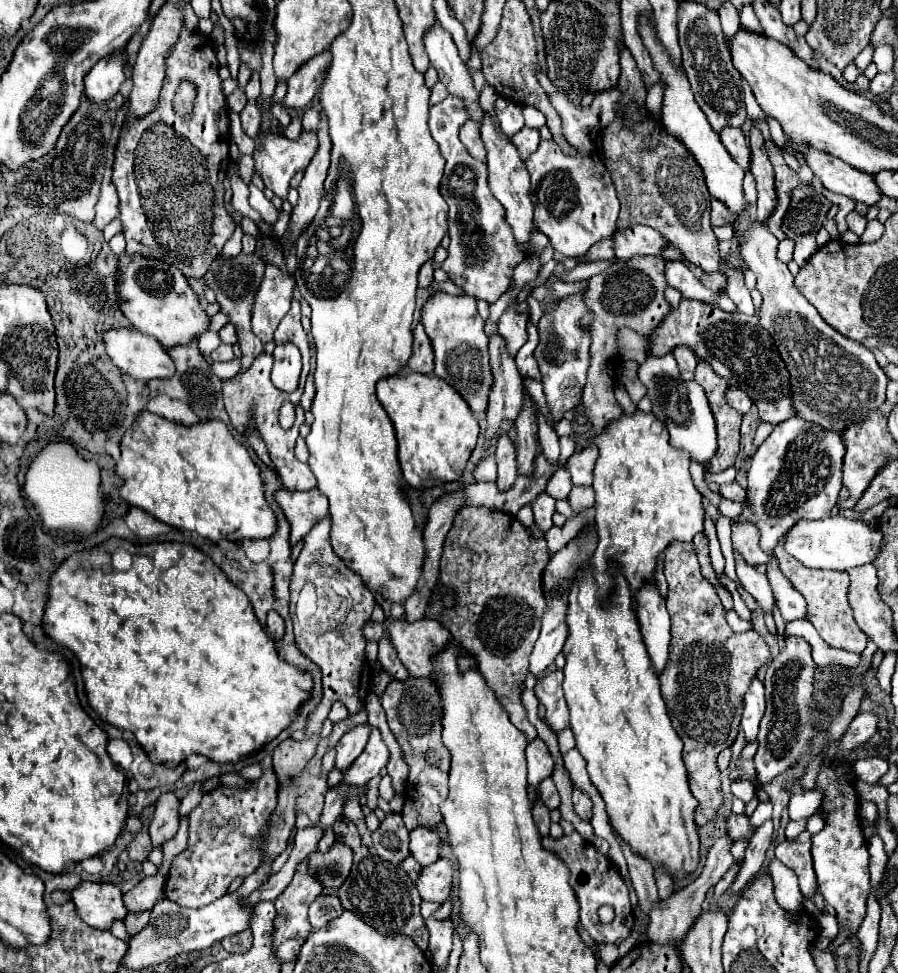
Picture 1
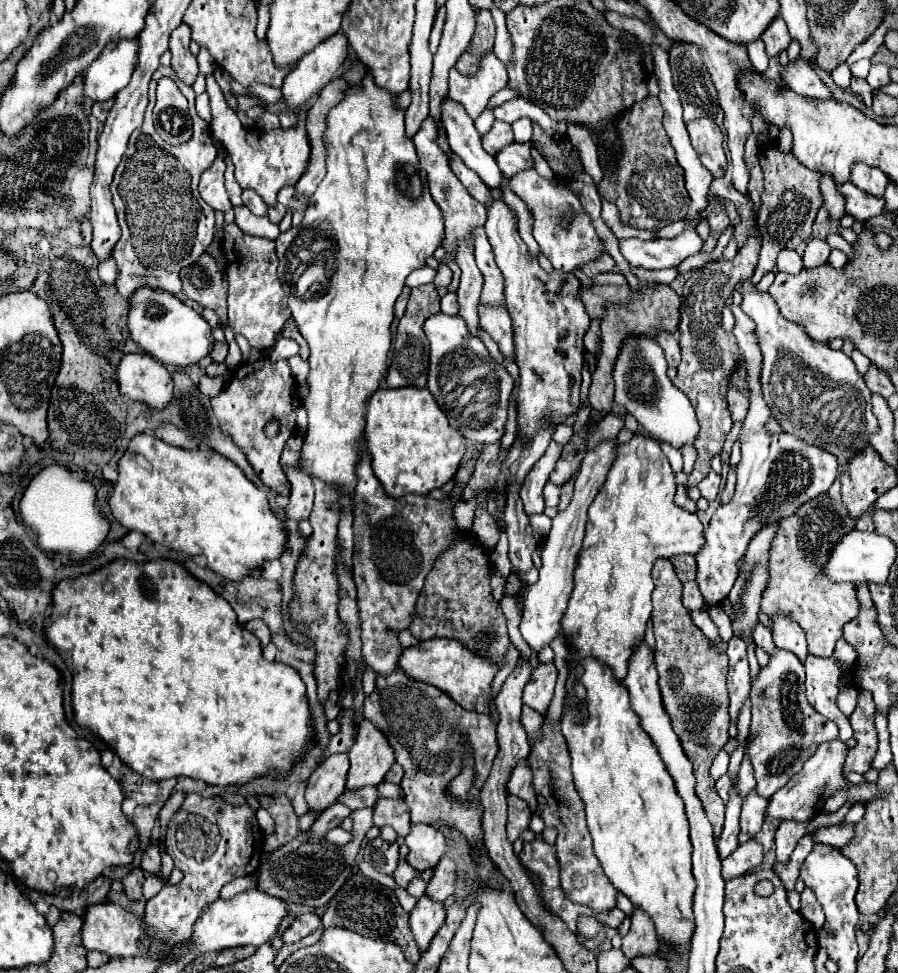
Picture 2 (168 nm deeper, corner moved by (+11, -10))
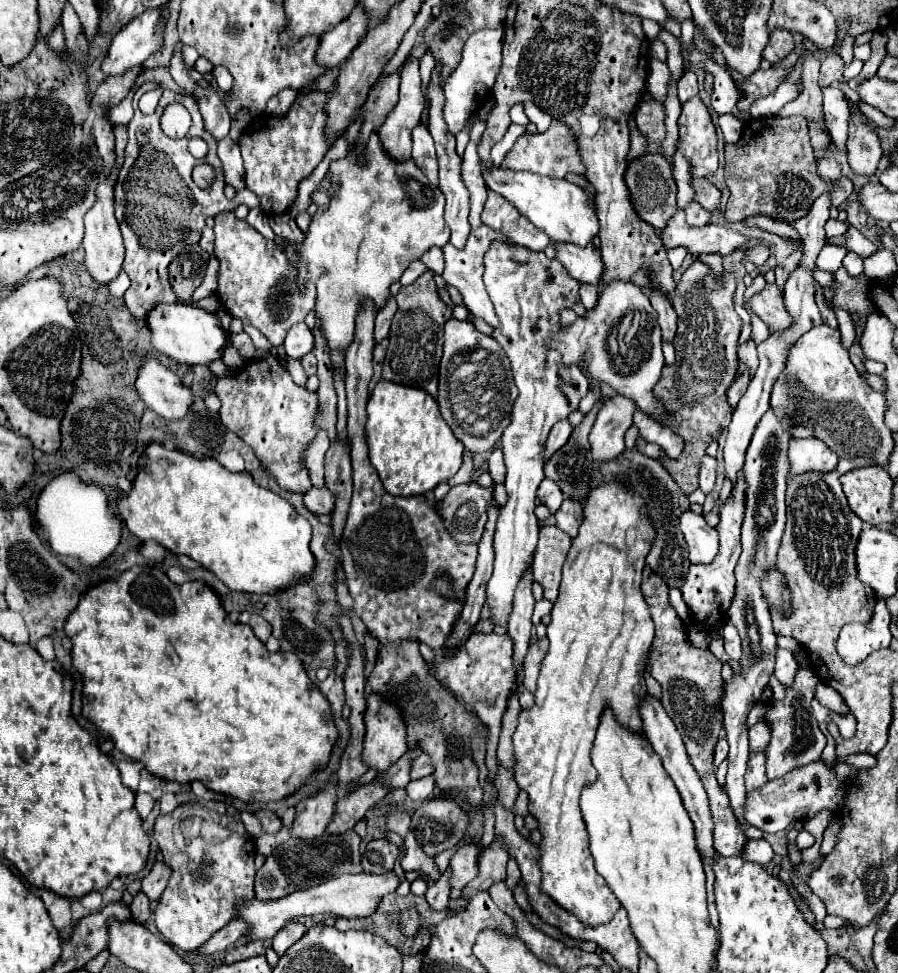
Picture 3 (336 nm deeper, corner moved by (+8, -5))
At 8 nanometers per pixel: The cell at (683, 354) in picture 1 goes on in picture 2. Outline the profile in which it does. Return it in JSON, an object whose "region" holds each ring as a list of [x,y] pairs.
{"region":[[[661,332],[661,334],[657,336],[657,342],[659,342],[659,346],[661,346],[663,352],[665,352],[665,358],[667,358],[669,368],[677,368],[677,366],[679,366],[679,360],[681,360],[681,350],[679,350],[679,340],[677,340],[677,336],[671,336],[671,334],[667,334],[667,332]]]}

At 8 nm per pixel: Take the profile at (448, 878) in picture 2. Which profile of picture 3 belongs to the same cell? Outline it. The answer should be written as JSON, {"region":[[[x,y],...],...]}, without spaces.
{"region":[[[478,843],[464,845],[456,851],[456,855],[450,861],[452,869],[452,887],[464,889],[476,875],[478,875],[478,855],[482,847]]]}

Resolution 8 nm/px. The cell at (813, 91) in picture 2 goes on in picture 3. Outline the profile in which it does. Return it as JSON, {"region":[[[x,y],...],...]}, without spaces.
{"region":[[[836,85],[825,86],[824,93],[824,119],[826,127],[832,135],[834,145],[847,152],[846,142],[848,139],[848,121],[850,117],[849,105],[845,94]]]}

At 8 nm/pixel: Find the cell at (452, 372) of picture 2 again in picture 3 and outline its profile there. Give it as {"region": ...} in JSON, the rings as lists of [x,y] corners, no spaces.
{"region":[[[446,321],[438,405],[444,421],[450,425],[464,449],[470,453],[484,453],[498,443],[504,427],[510,423],[510,411],[516,395],[518,389],[514,385],[510,359],[504,355],[504,349],[492,337],[476,331],[468,321]]]}

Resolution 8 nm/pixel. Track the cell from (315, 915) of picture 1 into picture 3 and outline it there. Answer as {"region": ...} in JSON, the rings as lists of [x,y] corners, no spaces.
{"region":[[[292,921],[276,933],[276,939],[272,939],[272,949],[278,953],[278,957],[282,957],[286,953],[286,949],[292,947],[304,933],[306,933],[306,927],[298,921]]]}

